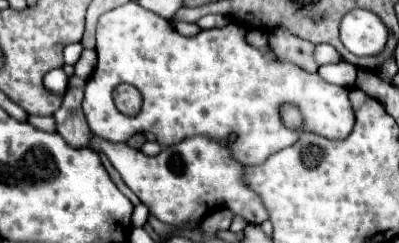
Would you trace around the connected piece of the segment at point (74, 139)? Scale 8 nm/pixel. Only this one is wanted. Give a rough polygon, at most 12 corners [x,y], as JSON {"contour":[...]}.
{"contour":[[71,76],[60,110],[58,134],[72,148],[90,138],[82,114],[85,80]]}

